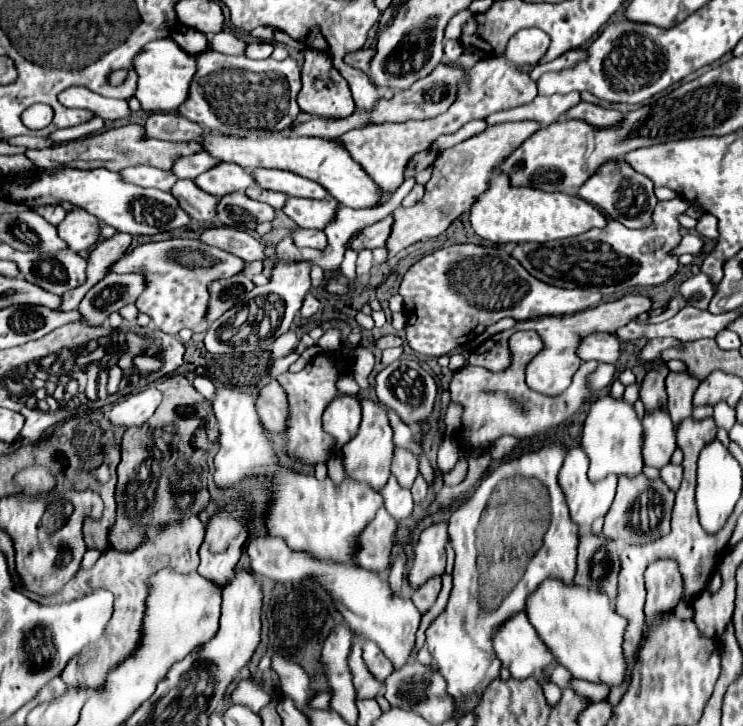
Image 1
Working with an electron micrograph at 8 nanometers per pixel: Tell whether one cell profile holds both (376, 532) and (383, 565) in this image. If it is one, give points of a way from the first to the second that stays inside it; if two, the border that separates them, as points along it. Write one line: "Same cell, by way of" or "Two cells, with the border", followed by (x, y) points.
Same cell, by way of (378, 549)

